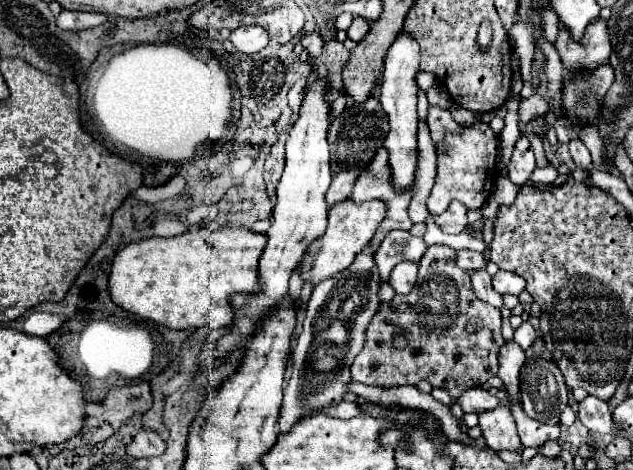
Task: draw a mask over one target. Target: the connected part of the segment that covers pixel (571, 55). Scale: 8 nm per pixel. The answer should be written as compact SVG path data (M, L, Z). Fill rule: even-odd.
M597 20L587 26L581 40L573 40L567 32L567 26L559 22L559 34L555 42L561 60L567 70L579 70L579 68L595 68L599 64L609 62L611 44L609 44L609 32L607 22Z

